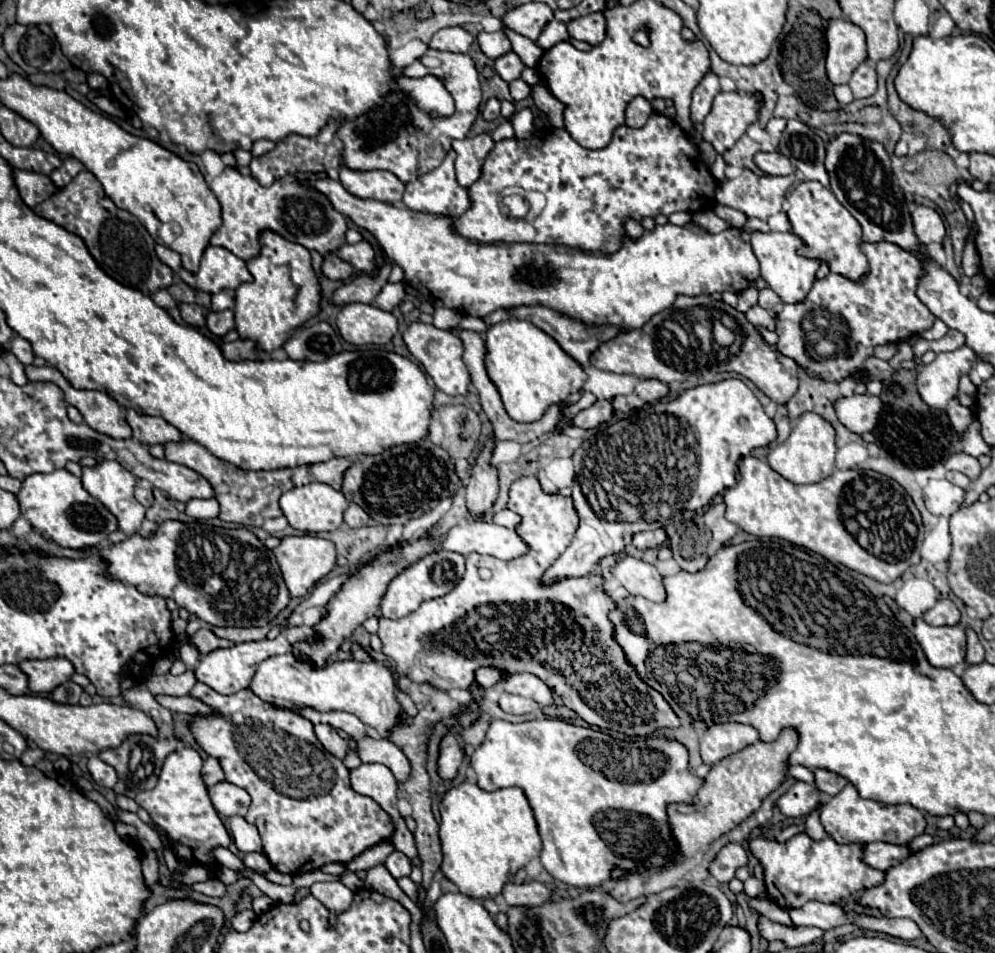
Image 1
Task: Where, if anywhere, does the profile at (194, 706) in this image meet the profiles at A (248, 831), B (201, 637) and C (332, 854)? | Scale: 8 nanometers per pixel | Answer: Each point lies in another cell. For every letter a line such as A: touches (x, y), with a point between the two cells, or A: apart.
A: apart
B: apart
C: touches (204, 703)

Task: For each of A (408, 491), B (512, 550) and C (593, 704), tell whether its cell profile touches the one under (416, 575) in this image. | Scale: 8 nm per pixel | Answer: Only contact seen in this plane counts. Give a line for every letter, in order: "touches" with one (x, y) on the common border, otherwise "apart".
A: apart
B: touches (452, 551)
C: touches (428, 600)

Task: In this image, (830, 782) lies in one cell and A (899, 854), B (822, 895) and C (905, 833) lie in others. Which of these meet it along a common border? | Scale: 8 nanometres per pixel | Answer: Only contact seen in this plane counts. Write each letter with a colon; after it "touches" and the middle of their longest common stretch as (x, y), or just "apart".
A: apart
B: apart
C: touches (839, 791)

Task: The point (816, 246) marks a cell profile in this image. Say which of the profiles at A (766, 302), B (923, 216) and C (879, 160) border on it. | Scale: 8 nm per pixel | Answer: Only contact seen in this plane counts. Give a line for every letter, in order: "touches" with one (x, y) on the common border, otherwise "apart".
A: apart
B: apart
C: touches (849, 212)

